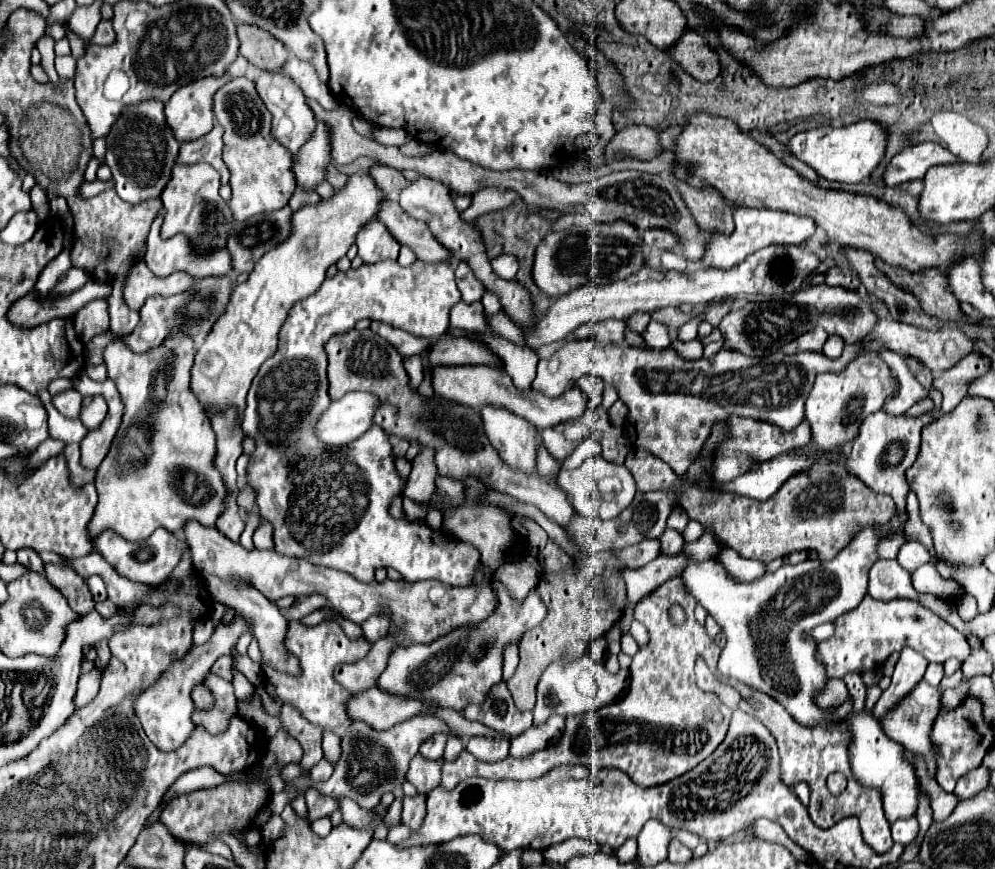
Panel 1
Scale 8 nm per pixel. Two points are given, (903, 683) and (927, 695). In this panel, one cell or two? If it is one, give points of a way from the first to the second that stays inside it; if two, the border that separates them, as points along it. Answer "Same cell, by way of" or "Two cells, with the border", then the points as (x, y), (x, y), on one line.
Two cells, with the border (884, 718), (923, 680)

